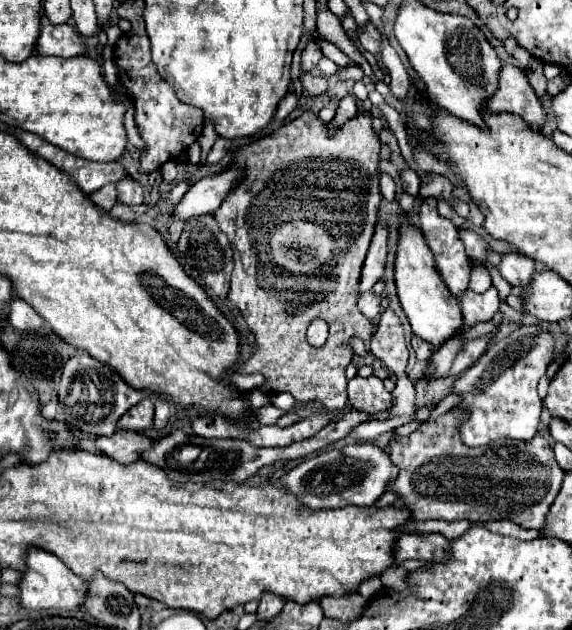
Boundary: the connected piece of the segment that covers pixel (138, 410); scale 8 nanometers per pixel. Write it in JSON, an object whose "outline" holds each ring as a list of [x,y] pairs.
{"outline":[[[143,399],[141,403],[137,403],[137,407],[131,407],[121,419],[119,419],[119,427],[121,429],[131,429],[131,431],[145,431],[153,427],[153,401],[151,399]]]}

